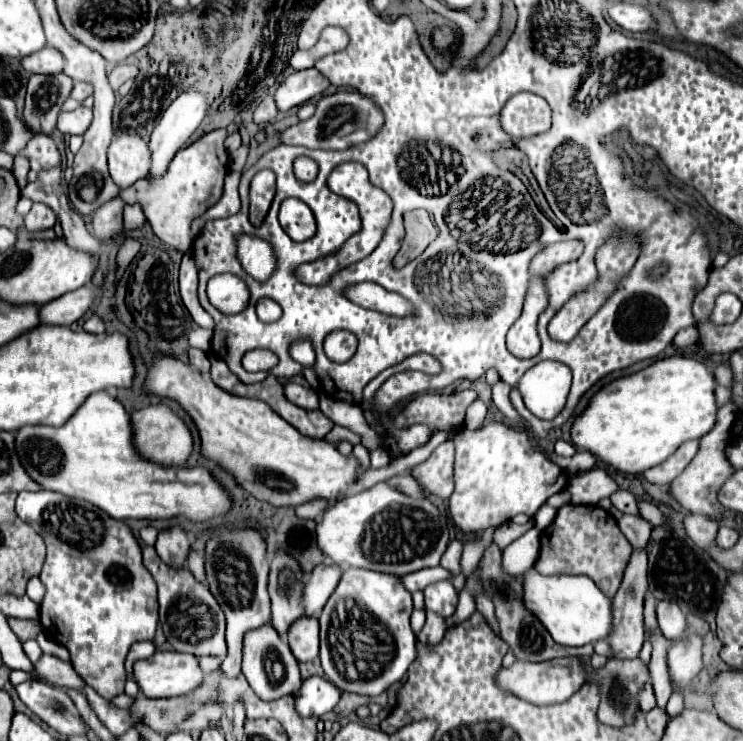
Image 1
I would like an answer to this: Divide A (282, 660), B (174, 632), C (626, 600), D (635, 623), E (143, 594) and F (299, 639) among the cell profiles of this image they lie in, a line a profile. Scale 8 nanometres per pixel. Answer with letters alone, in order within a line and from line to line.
A
B
C D
E
F

